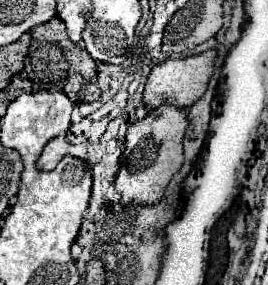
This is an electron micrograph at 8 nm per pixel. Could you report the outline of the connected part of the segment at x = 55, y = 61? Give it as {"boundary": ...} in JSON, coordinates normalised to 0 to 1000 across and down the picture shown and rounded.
{"boundary":[[[213,56],[190,63],[175,84],[138,91],[138,105],[116,105],[116,126],[123,140],[86,253],[101,253],[101,274],[116,288],[131,288],[138,316],[228,316],[280,365],[340,365],[377,344],[377,309],[362,295],[362,218],[317,168],[280,161],[257,140],[243,84]]]}

